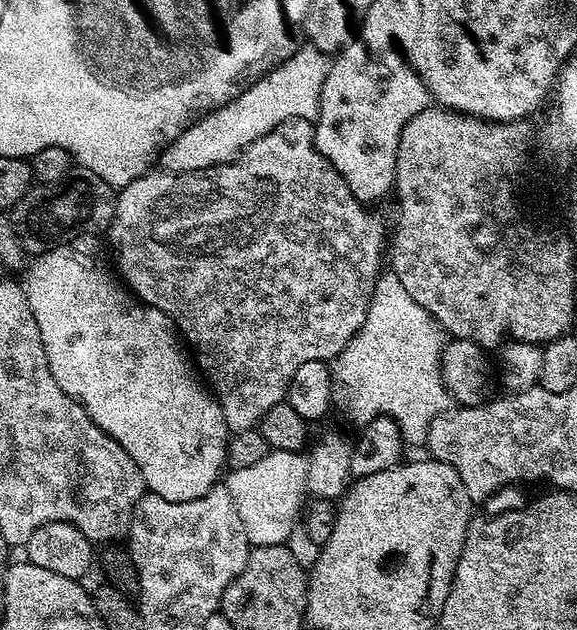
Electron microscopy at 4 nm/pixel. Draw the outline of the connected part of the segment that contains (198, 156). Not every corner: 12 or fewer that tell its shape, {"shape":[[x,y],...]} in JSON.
{"shape":[[329,55],[275,72],[197,117],[163,169],[223,166],[291,118],[315,119]]}

